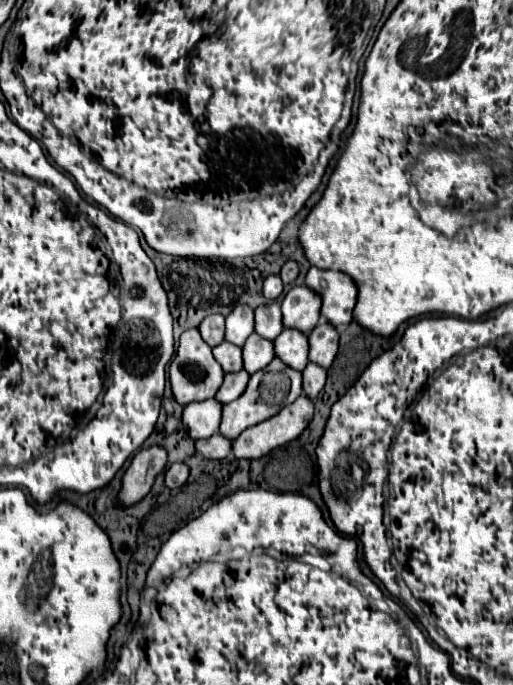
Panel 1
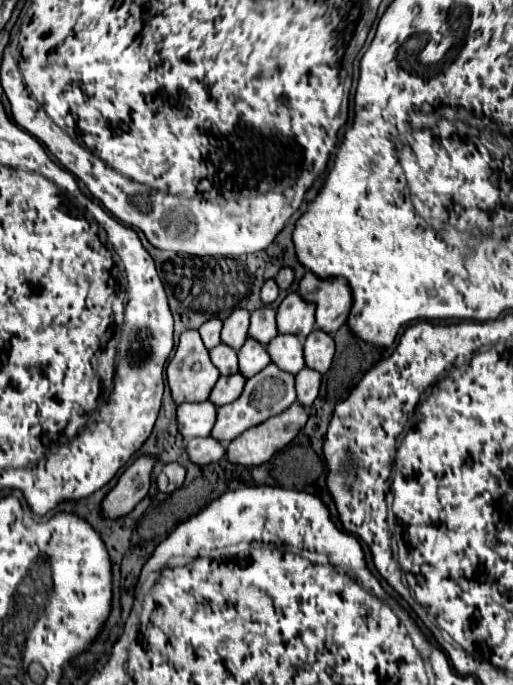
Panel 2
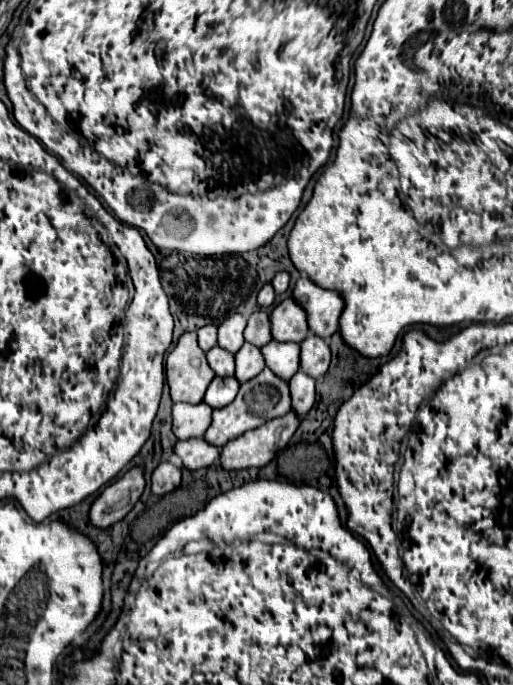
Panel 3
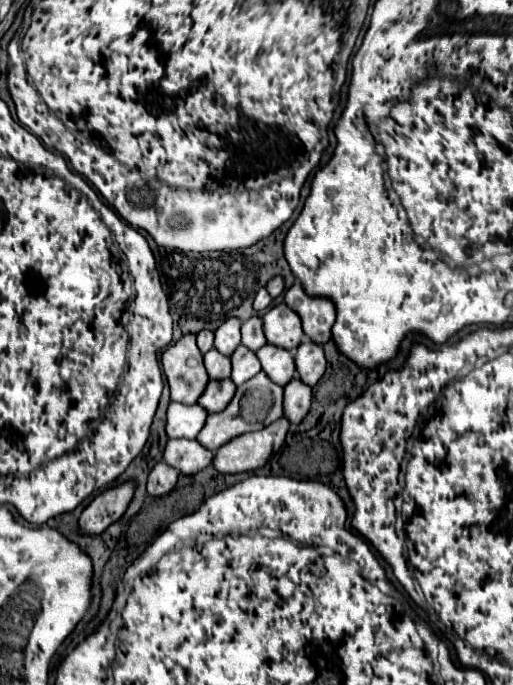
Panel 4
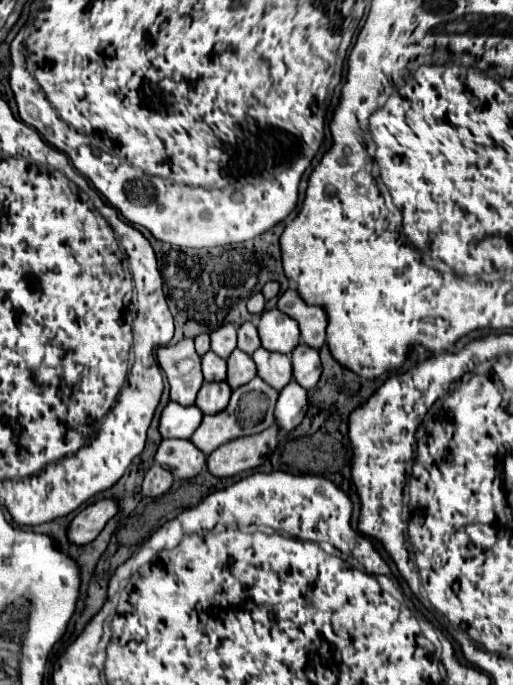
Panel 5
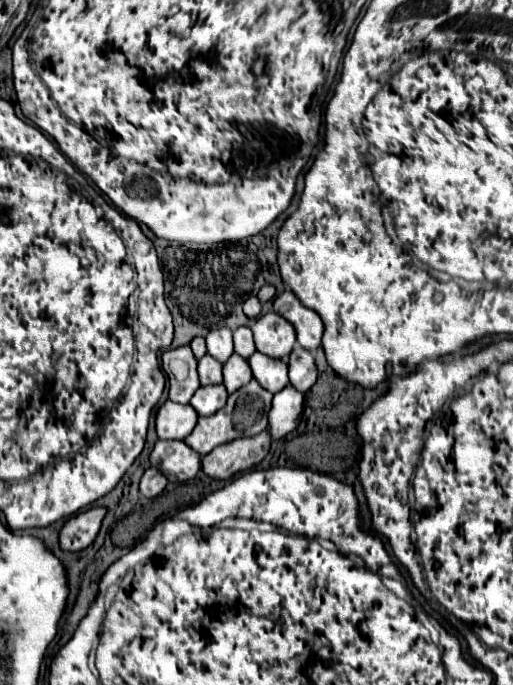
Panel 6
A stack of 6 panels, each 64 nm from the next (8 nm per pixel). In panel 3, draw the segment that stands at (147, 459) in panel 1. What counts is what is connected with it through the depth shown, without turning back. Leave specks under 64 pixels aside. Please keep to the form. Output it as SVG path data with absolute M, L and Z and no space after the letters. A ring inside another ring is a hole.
M144 466L130 468L120 480L108 486L90 508L90 520L98 528L106 528L122 520L140 500L146 488Z

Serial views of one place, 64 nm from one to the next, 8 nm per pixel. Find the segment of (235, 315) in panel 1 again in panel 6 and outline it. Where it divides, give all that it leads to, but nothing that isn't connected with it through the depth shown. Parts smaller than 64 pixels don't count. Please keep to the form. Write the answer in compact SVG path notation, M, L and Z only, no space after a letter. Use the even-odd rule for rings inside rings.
M218 328L212 330L206 336L206 346L208 346L208 354L212 354L216 360L220 360L222 364L230 358L232 350L232 330L228 328Z

